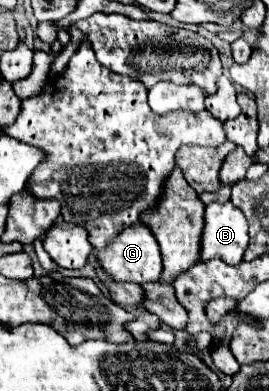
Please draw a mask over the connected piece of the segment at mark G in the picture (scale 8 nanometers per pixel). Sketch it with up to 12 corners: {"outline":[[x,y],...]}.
{"outline":[[146,224],[94,252],[118,282],[160,280],[158,242]]}

